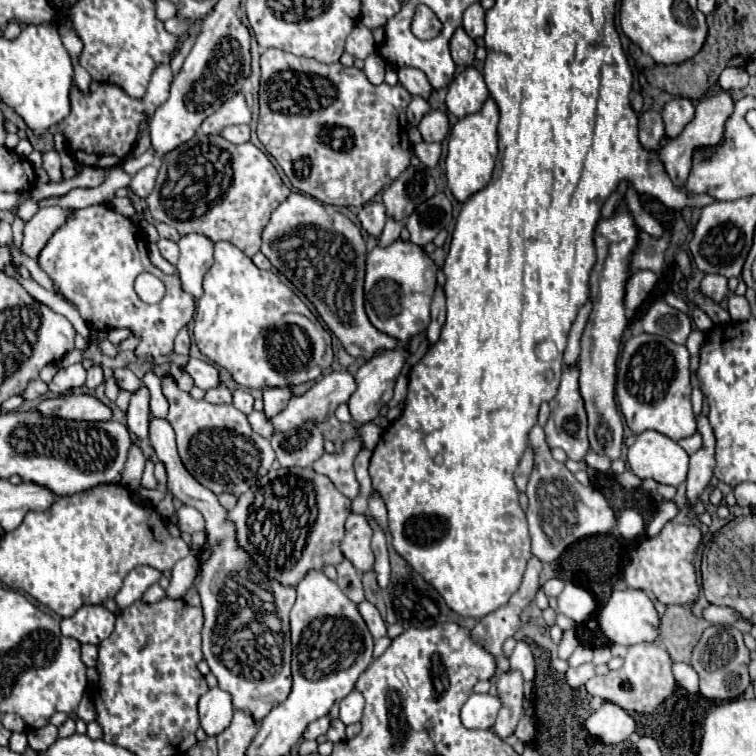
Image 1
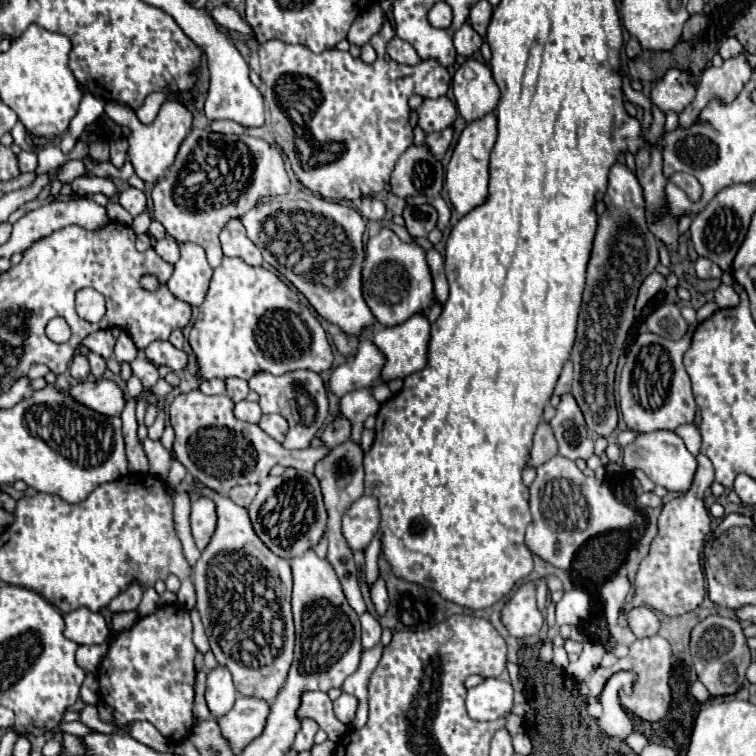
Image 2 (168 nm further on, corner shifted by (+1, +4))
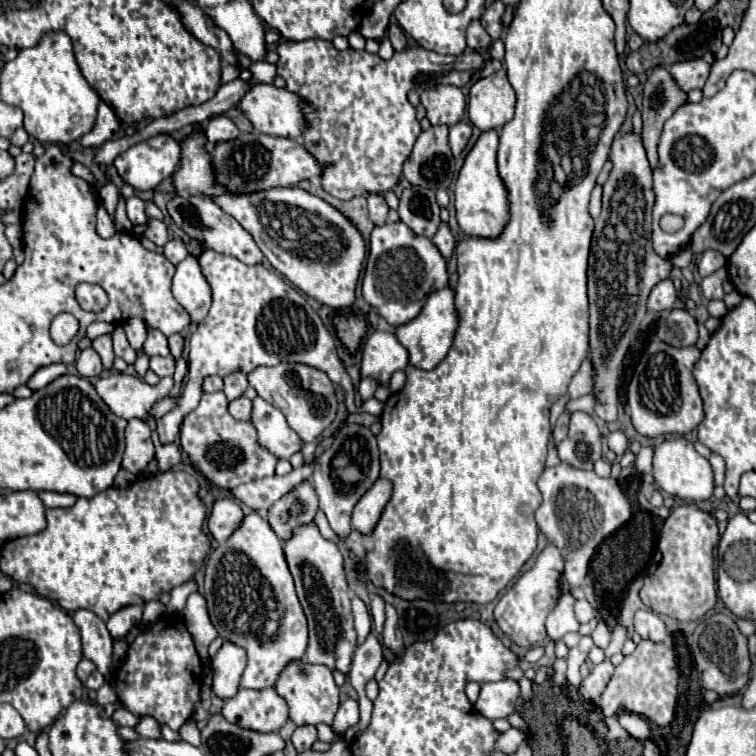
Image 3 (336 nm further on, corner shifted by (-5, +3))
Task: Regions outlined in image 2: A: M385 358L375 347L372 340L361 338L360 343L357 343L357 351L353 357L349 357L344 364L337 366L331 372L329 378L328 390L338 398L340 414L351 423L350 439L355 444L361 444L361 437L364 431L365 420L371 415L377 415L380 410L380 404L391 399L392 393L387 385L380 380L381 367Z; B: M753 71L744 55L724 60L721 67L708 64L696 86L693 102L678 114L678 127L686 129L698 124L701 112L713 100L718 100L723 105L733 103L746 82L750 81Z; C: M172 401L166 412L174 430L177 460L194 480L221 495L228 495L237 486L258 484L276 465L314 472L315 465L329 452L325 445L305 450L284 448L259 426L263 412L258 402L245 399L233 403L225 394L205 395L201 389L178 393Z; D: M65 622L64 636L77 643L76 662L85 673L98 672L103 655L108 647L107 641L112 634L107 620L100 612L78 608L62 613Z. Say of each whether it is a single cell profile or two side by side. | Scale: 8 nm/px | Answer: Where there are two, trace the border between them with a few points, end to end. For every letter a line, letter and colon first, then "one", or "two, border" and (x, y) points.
A: two, border (341, 398), (349, 391), (366, 387), (371, 391), (372, 396), (379, 404)
B: one
C: two, border (235, 403), (232, 410), (235, 416), (246, 422), (258, 425)
D: two, border (106, 642), (92, 644), (78, 645)

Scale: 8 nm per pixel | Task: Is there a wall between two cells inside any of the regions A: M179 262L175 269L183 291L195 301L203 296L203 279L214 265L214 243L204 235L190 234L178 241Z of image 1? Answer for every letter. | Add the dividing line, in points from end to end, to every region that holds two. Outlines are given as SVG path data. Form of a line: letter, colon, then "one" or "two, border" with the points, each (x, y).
A: one

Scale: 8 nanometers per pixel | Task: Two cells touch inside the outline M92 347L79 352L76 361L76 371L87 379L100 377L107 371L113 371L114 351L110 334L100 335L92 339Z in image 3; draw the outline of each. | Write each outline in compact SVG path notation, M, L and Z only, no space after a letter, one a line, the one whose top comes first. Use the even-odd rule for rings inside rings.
M110 334L100 335L92 339L92 346L96 353L99 353L105 372L113 371L114 351Z
M93 346L79 352L76 361L73 363L76 365L77 373L87 379L100 377L105 373L101 357L93 349Z

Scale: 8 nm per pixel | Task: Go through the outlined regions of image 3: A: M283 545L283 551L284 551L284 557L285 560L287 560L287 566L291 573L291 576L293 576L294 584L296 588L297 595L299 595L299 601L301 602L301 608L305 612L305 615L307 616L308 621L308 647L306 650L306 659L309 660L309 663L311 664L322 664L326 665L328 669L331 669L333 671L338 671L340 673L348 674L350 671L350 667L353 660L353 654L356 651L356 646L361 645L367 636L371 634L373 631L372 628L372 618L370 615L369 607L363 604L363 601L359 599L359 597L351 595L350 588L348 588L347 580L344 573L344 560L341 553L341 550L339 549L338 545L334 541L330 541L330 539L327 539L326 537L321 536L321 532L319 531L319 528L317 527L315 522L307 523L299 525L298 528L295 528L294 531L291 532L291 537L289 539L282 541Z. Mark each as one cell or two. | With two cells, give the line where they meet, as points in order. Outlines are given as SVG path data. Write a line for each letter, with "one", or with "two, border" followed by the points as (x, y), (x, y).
A: two, border (351, 595), (349, 603), (351, 605), (353, 626), (356, 634), (356, 645)

